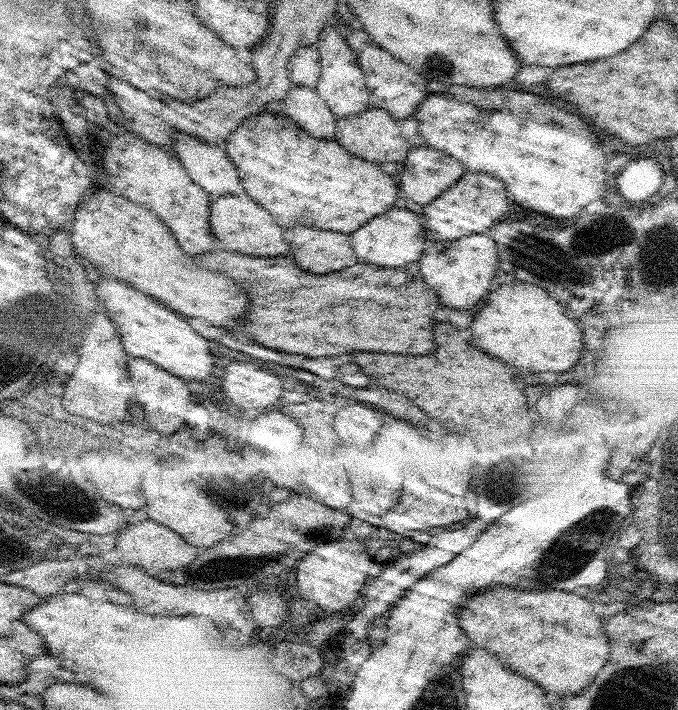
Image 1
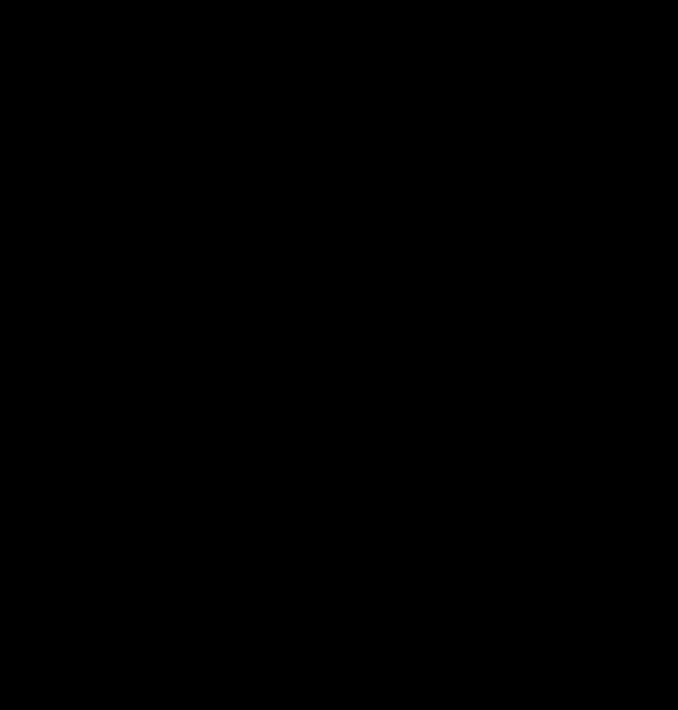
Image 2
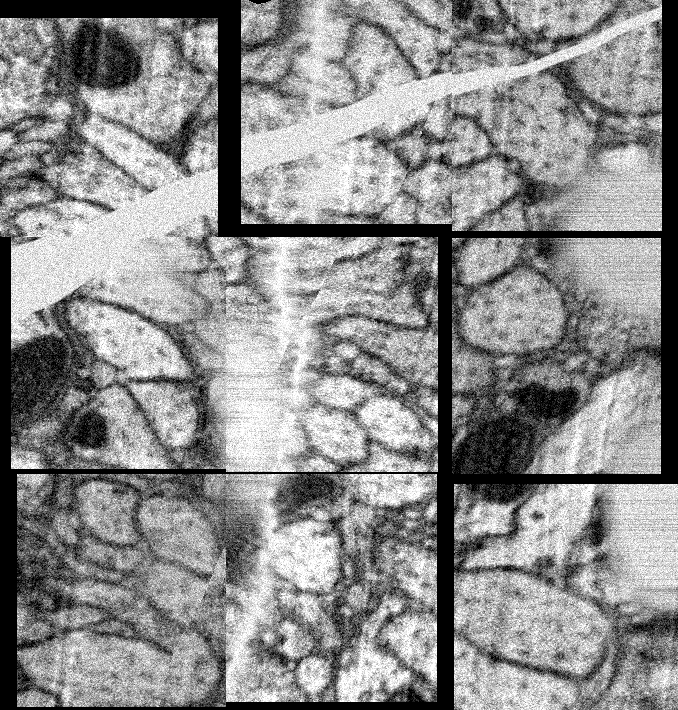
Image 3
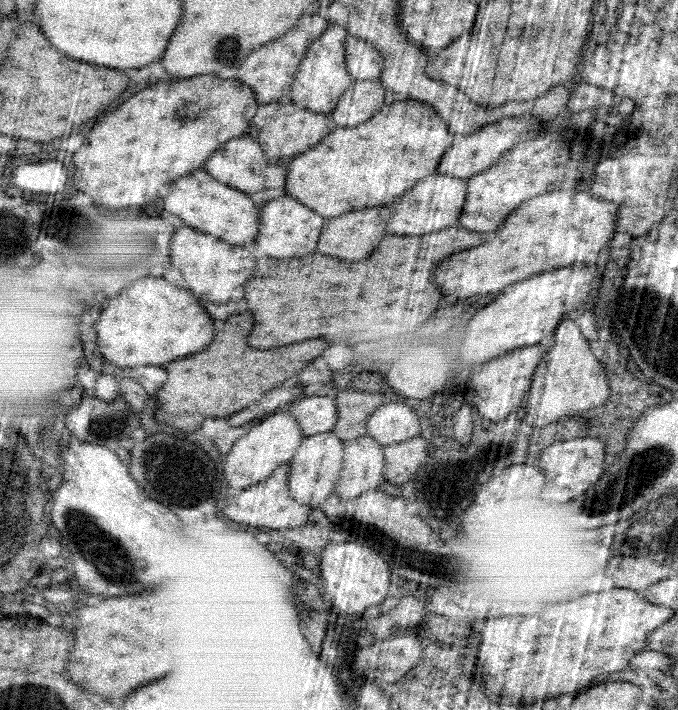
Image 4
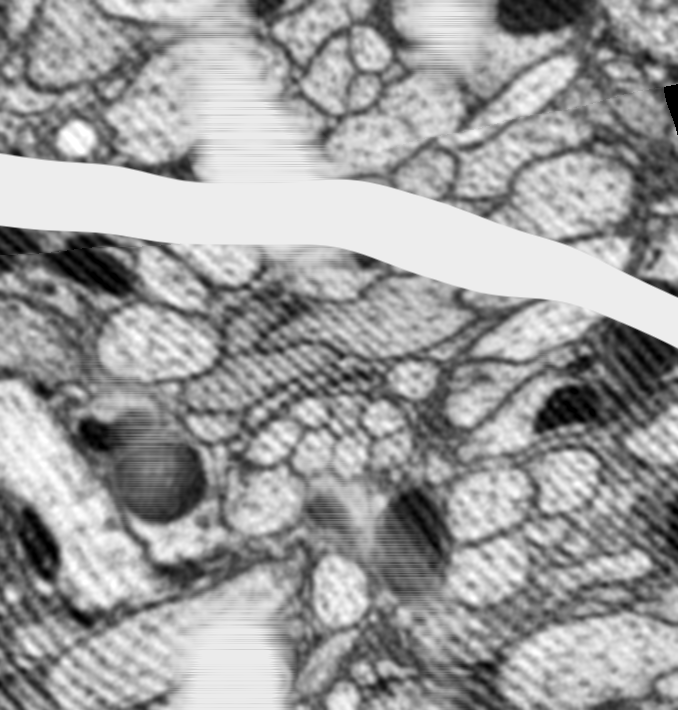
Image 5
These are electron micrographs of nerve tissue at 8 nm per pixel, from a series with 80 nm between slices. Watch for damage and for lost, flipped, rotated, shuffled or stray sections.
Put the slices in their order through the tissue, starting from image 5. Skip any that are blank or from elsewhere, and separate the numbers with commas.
5, 3, 4, 1

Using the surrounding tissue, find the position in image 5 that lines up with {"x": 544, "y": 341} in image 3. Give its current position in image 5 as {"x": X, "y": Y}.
{"x": 117, "y": 373}

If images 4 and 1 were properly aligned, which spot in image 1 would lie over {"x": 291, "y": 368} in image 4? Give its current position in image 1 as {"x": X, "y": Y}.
{"x": 380, "y": 374}

